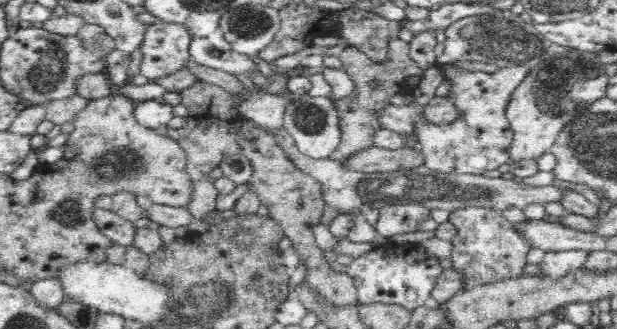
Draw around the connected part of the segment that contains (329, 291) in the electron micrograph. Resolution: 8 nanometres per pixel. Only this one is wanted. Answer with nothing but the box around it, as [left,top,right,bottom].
[160,71,357,311]

